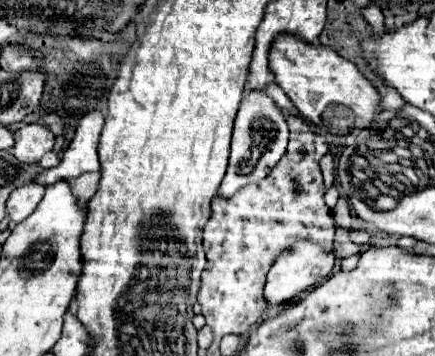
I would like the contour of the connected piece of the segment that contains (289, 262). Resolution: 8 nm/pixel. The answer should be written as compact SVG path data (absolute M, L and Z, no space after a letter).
M296 243L296 245L292 245L288 251L284 251L276 259L272 269L268 271L268 279L266 279L266 285L264 285L264 299L266 299L266 303L270 307L286 305L296 295L300 295L302 291L314 287L324 277L328 277L332 273L332 267L334 267L334 255L326 253L322 247L312 245L312 243Z

